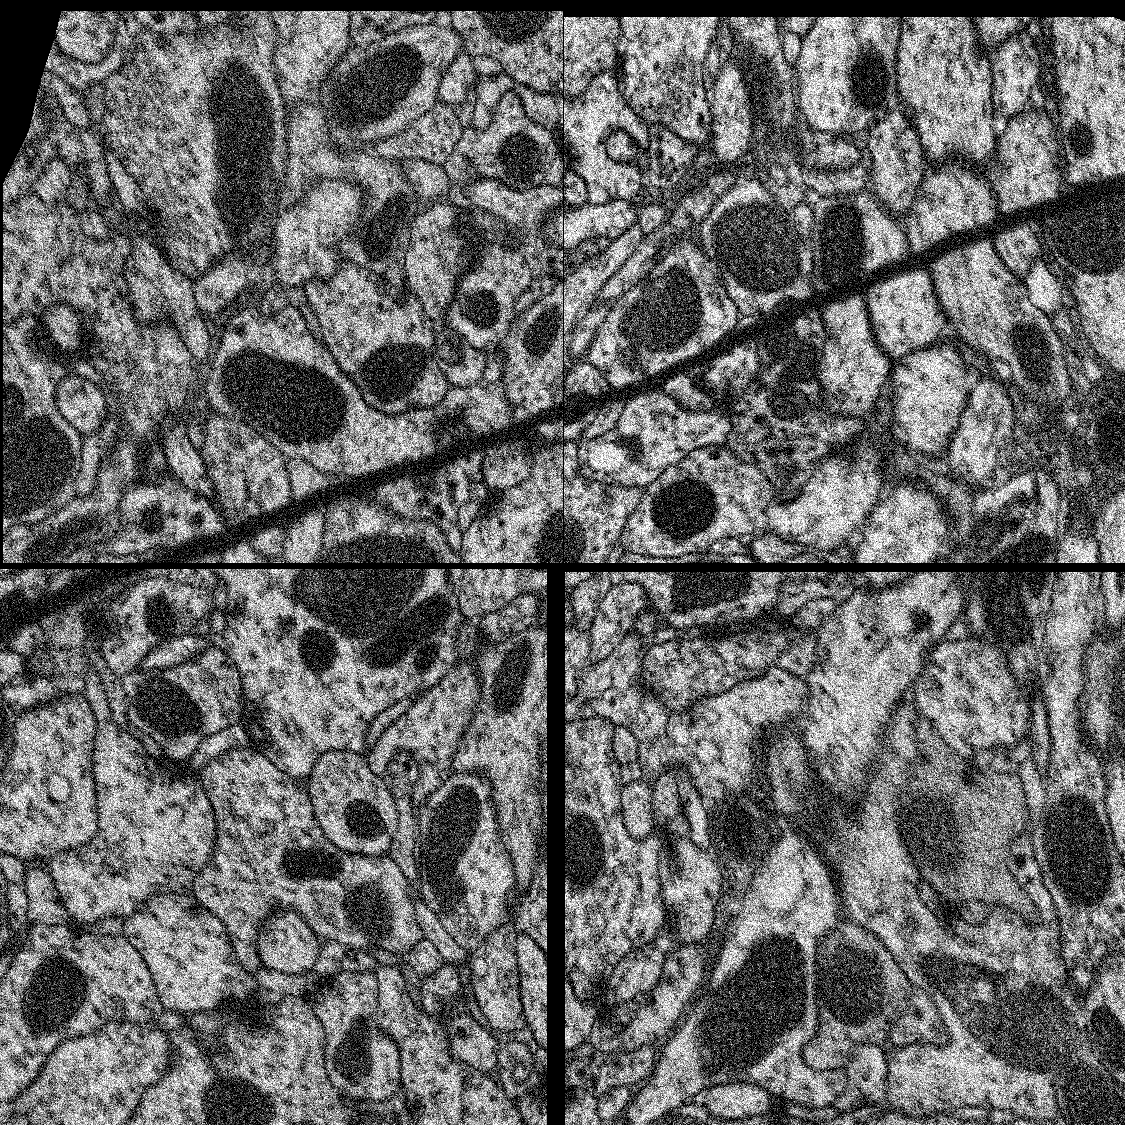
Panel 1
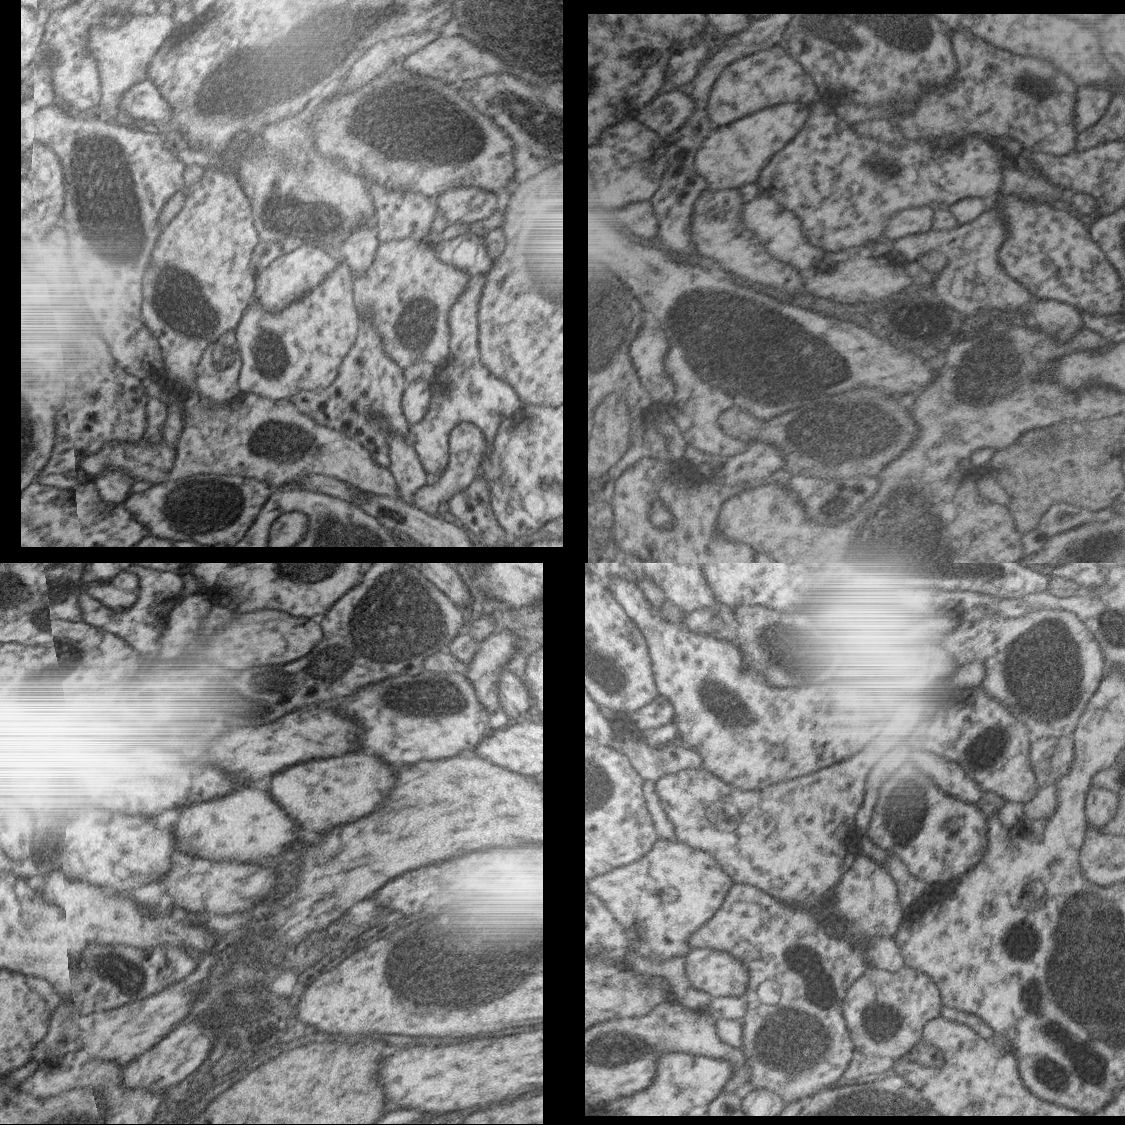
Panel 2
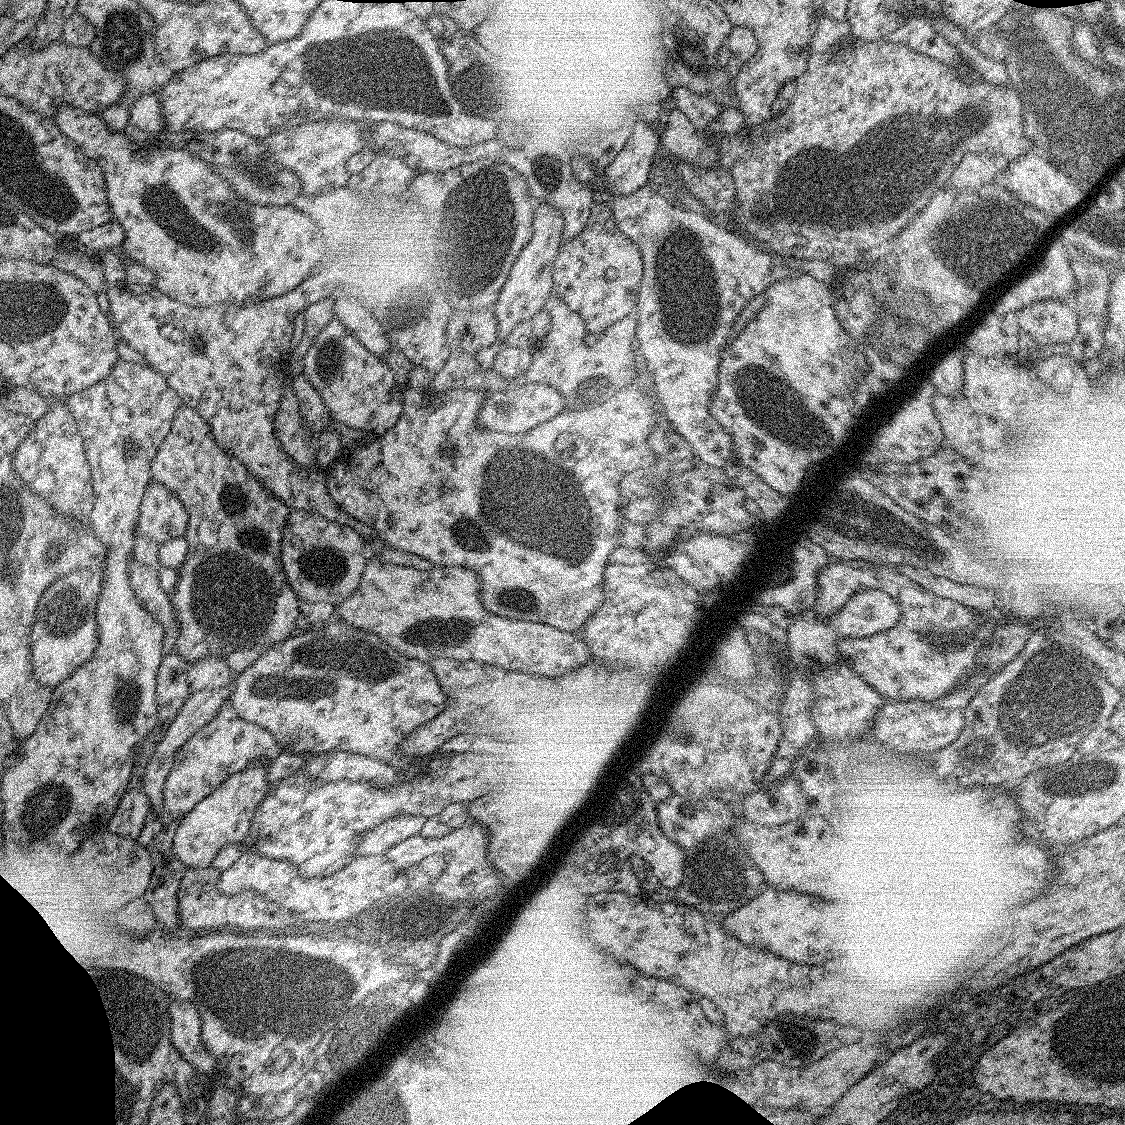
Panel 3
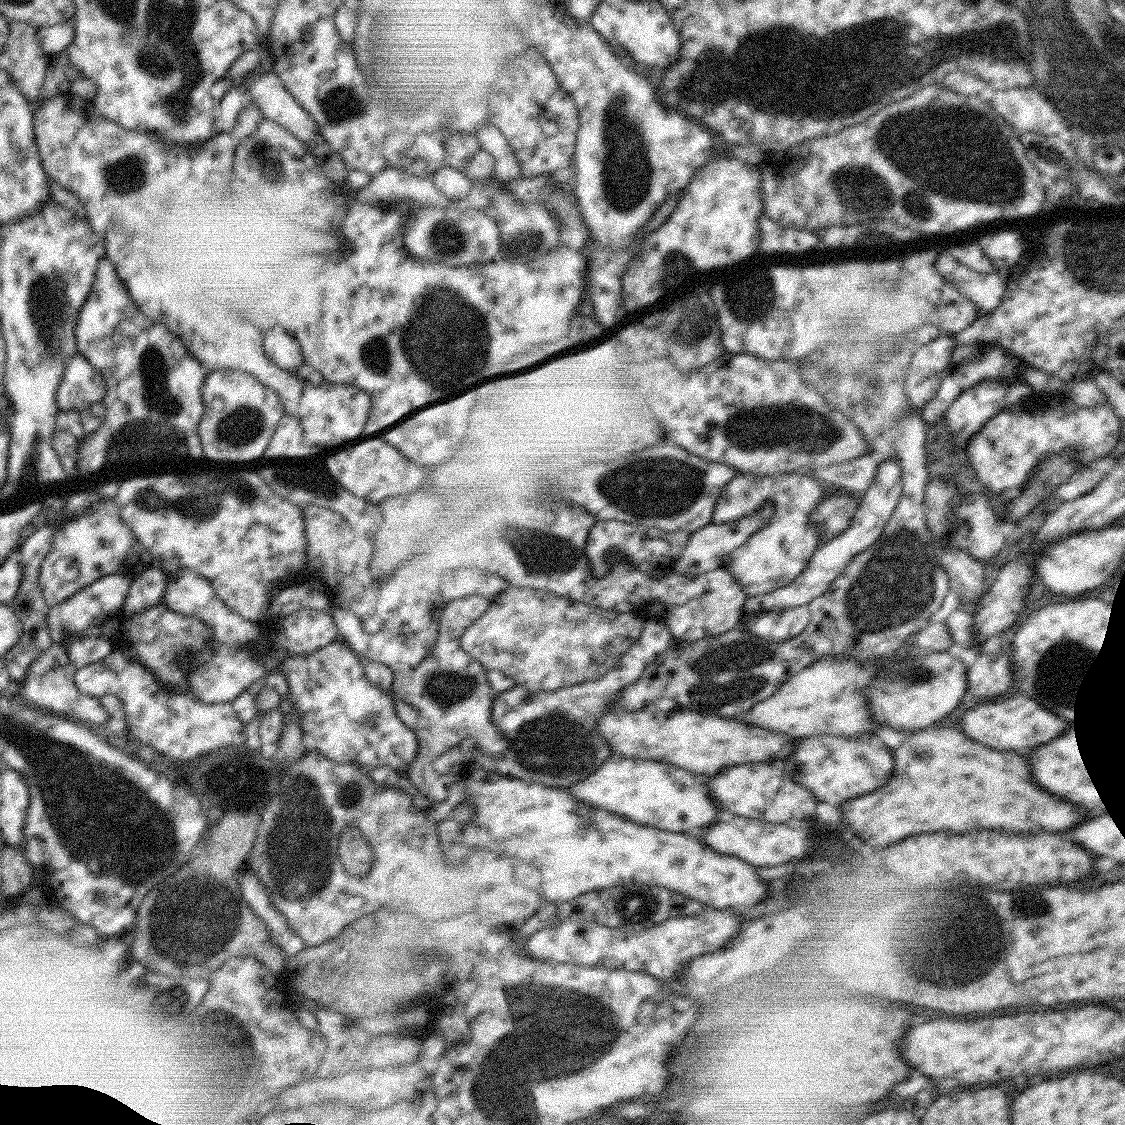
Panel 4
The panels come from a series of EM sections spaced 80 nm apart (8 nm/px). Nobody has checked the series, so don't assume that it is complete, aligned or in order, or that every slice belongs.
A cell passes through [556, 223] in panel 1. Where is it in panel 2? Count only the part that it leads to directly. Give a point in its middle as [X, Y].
[405, 468]

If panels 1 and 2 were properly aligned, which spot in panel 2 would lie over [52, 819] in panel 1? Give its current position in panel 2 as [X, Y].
[742, 753]

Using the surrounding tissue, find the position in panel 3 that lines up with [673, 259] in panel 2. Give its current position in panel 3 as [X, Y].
[185, 944]

